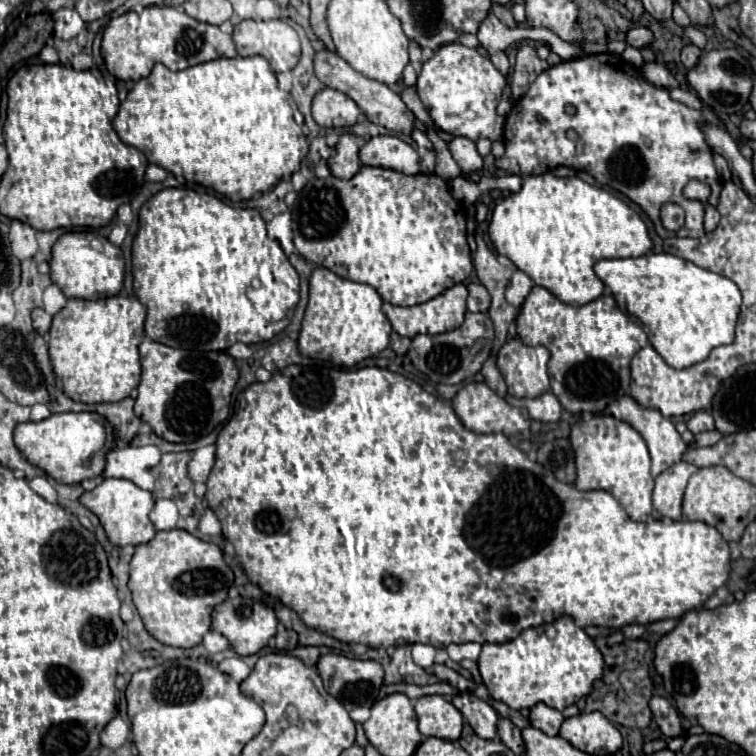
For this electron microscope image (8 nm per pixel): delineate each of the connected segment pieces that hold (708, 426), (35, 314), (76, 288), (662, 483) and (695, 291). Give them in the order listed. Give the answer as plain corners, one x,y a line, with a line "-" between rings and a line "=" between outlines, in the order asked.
698,411
694,413
690,419
688,419
688,429
698,435
698,433
704,433
704,431
714,431
714,421
712,421
712,415
708,411
=
34,309
32,311
32,321
34,321
34,329
46,337
48,331
50,331
50,325
52,325
52,315
48,315
44,309
=
91,230
67,231
52,247
50,277
66,297
104,299
120,293
125,276
125,261
120,247
=
680,461
672,465
668,471
660,473
656,477
654,485
654,507
662,517
668,517
672,521
682,519
682,499
688,479
698,471
696,465
=
648,253
634,259
600,259
594,265
594,273
602,279
606,287
610,287
618,307
642,323
652,347
674,369
684,369
700,363
710,355
714,347
734,341
734,327
738,321
742,295
730,279
718,273
706,271
670,253

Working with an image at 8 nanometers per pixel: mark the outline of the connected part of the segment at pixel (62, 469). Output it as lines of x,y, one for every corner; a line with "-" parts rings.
54,413
44,421
18,425
14,441
32,465
44,469
58,483
72,485
102,475
106,453
116,445
116,429
98,413

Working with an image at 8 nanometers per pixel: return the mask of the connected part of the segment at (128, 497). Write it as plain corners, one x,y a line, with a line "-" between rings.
104,479
94,491
86,491
80,497
80,503
88,507
94,515
98,515
110,543
118,547
142,545
142,543
148,543
156,535
156,529
148,517
154,507
152,493
140,489
128,479

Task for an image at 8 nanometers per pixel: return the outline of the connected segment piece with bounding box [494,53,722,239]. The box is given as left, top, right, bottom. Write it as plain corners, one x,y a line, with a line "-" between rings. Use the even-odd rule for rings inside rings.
612,53
584,55
584,57
570,59
570,61
562,61
554,67
542,71
536,77
536,81
530,85
528,93
512,105
510,115
506,115
506,129
504,129
506,153
504,153
504,157
496,159
494,165
498,169
504,169
504,171
508,171
512,175
520,175
520,177
528,177
532,173
546,173
558,165
586,171
600,185
608,185
610,189
622,193
630,201
634,201
656,225
656,233
662,239
668,237
668,231
664,231
660,217
658,217
660,207
664,203
678,203
686,211
686,223
676,233
678,237
702,237
704,235
704,227
702,227
704,203
684,199
682,189
690,179
700,179
700,181
708,183
712,189
708,203
714,207
718,203
722,183
720,183
716,167
714,167
712,149
704,137
704,129
702,129
704,123
708,123
708,121
704,119
704,115
700,111
674,101
666,87
656,87
656,85
648,83
636,71
636,67
626,63
620,55
612,55
-
566,105
572,105
576,109
576,113
568,115
564,111
-
538,117
542,117
544,123
540,123
-
568,129
574,129
578,133
576,141
566,137

